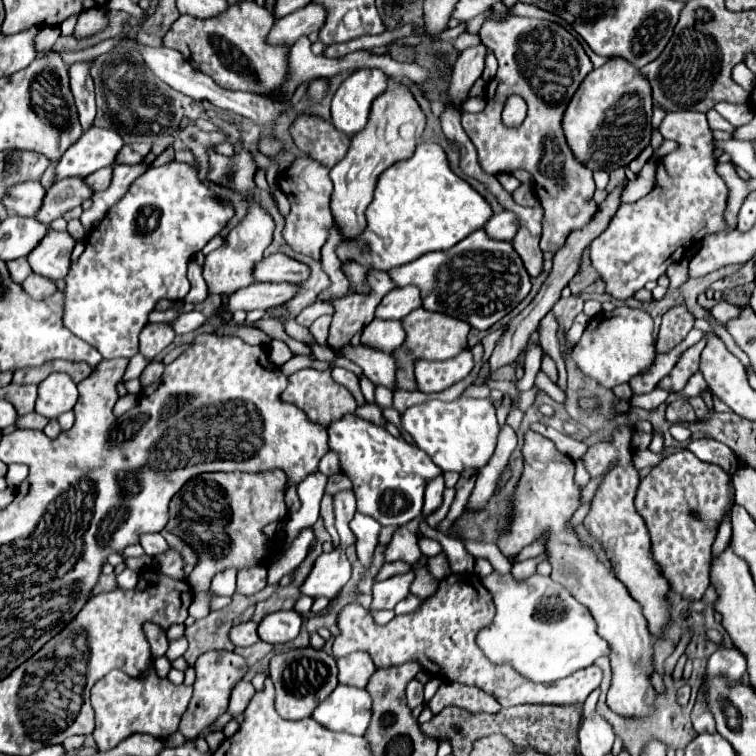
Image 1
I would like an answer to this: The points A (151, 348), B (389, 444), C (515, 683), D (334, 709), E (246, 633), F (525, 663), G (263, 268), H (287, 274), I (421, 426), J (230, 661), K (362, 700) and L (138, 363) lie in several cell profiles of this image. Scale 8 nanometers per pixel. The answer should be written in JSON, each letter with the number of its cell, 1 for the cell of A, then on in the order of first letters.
{"A":1,"B":2,"C":3,"D":4,"E":5,"F":6,"G":7,"H":7,"I":8,"J":9,"K":4,"L":10}

